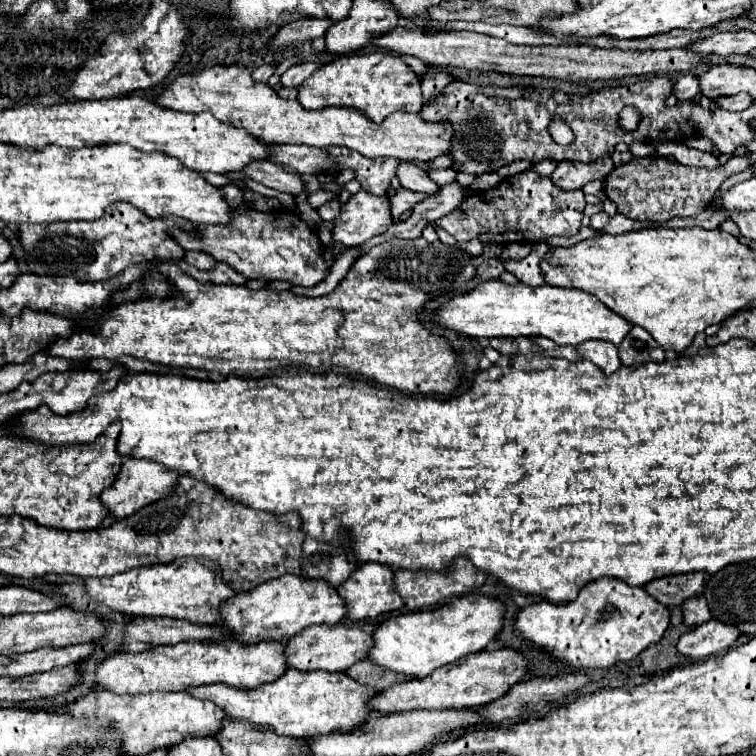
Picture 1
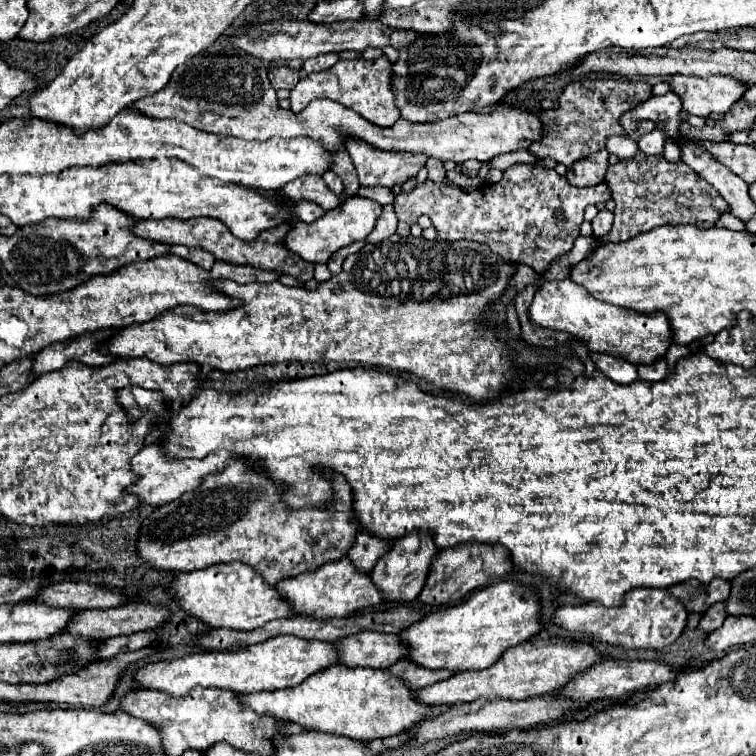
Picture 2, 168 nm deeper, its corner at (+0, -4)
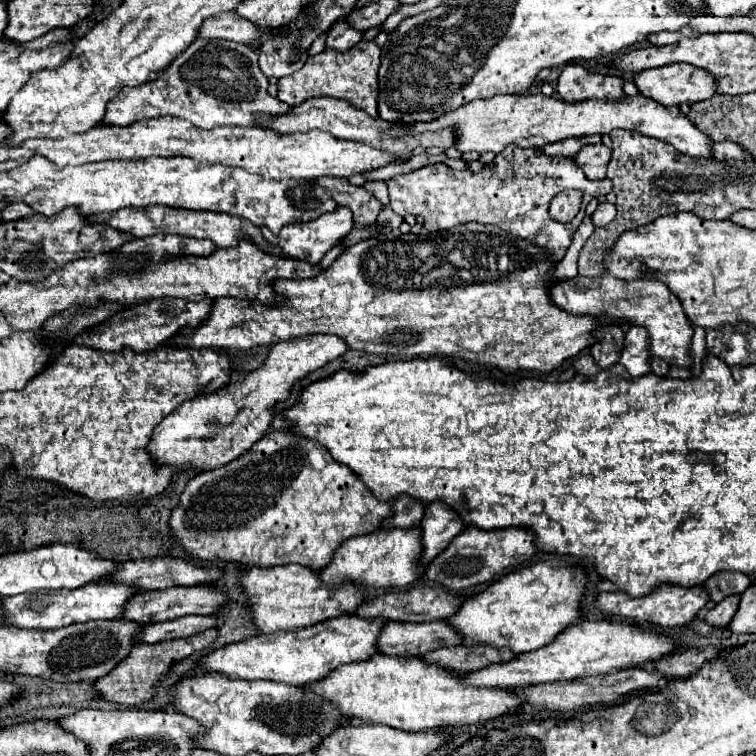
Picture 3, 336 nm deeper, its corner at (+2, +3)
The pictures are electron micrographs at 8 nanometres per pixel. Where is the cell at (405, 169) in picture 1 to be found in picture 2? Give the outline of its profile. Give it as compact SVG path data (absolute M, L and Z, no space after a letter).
M346 138L344 144L350 154L362 186L402 186L410 176L418 174L428 158L424 154L386 152L368 146L356 138Z

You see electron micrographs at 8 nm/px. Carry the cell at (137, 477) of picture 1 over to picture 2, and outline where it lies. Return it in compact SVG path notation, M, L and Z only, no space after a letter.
M160 440L156 444L150 444L150 446L144 446L132 458L132 470L134 470L134 474L140 476L140 480L128 488L128 494L140 496L140 500L146 502L146 504L166 504L166 502L172 502L176 498L180 498L184 492L196 490L196 486L200 486L200 482L204 480L206 474L214 474L214 472L224 470L226 460L234 458L234 454L228 454L228 450L212 452L212 454L208 454L208 458L202 458L202 460L168 458L168 454L164 454L162 442L164 440Z

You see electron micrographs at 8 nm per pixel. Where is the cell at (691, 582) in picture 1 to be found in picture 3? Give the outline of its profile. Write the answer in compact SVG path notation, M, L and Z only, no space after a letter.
M716 573L712 577L712 591L710 591L710 583L704 583L702 587L710 593L710 599L714 603L720 603L726 595L730 593L744 593L748 589L750 577L742 575L742 573Z

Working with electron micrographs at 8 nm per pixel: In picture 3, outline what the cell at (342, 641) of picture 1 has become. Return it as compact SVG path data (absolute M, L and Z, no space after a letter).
M386 621L378 635L376 647L378 653L384 655L414 657L456 643L460 643L460 635L456 635L444 621L430 621L430 623Z

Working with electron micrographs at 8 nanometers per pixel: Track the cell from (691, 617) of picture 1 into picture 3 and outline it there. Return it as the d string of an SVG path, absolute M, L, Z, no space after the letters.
M728 595L724 597L716 607L712 607L704 621L708 625L714 625L714 627L726 627L730 623L730 619L734 617L736 609L738 609L738 601L740 601L740 595Z

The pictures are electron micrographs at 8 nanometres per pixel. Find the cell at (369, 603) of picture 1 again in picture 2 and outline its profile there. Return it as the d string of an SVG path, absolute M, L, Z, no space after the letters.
M412 532L412 534L408 534L408 538L398 538L394 542L392 550L376 562L370 576L388 602L414 602L426 582L432 558L438 552L440 550L436 550L436 546L432 546L432 538L428 538L428 534Z

